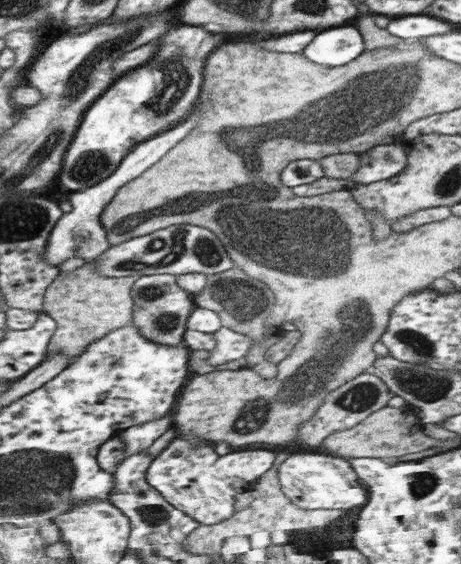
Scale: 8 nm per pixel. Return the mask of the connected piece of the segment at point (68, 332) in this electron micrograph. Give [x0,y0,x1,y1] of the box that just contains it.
[45,264,137,364]

